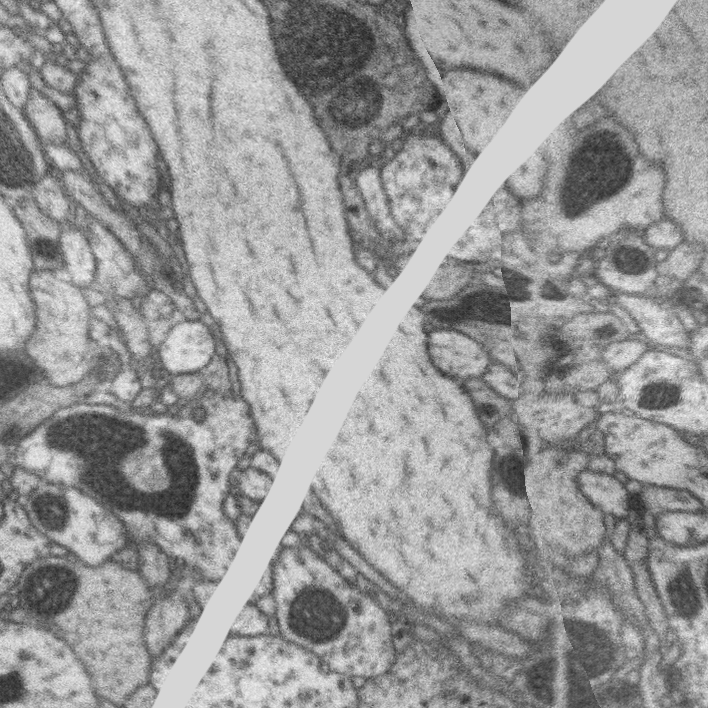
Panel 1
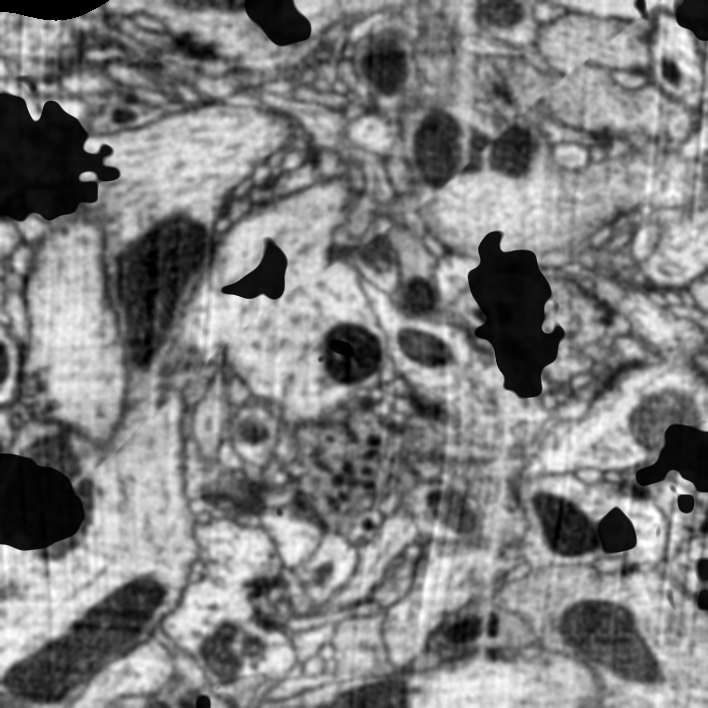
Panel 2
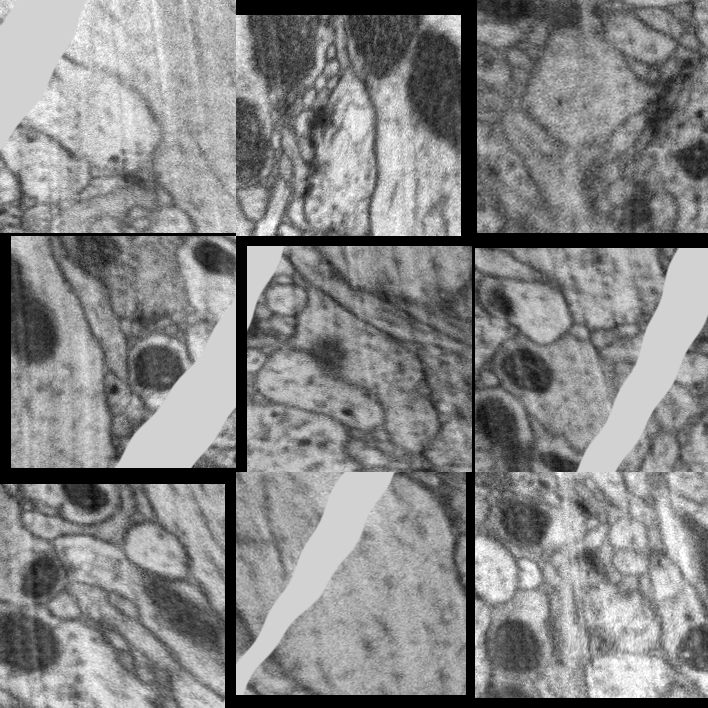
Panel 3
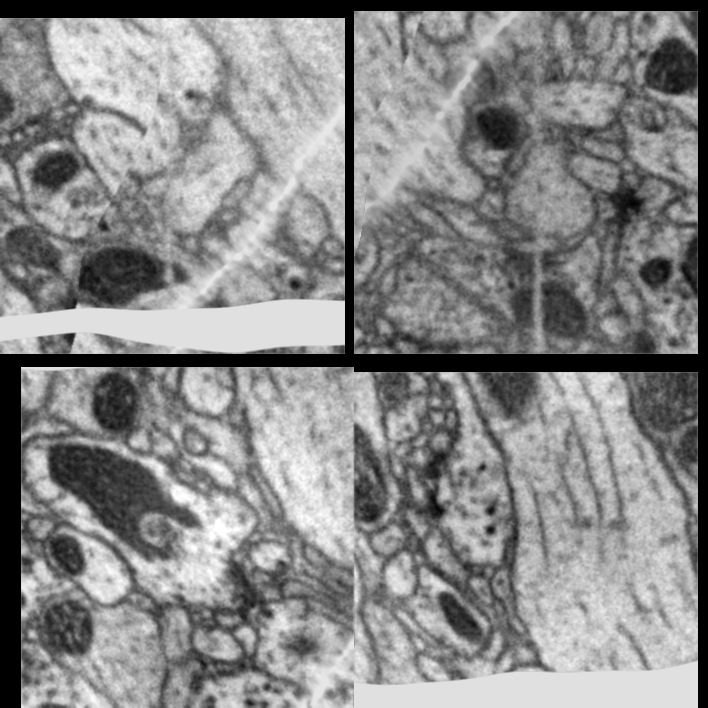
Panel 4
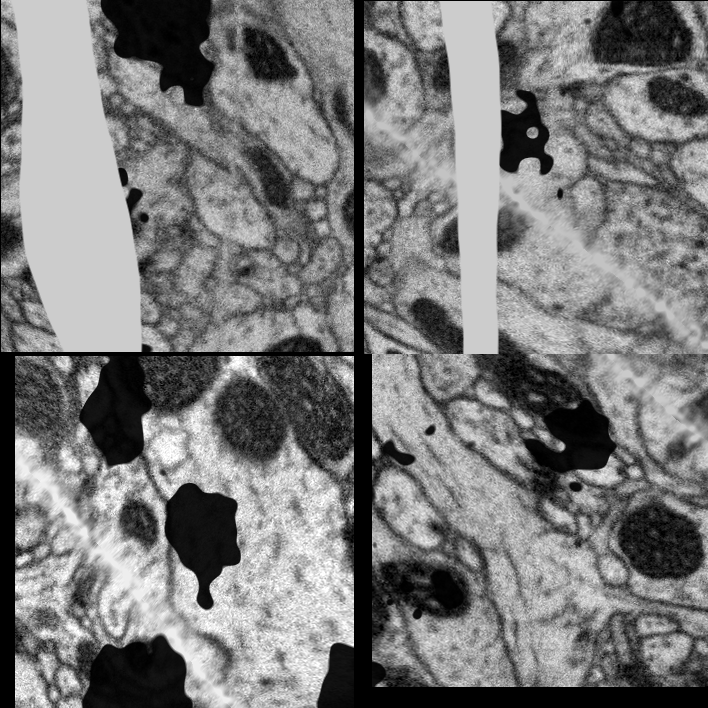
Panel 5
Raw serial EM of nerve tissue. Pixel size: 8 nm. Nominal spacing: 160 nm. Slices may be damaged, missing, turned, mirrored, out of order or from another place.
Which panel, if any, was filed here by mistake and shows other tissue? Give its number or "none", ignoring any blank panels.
2

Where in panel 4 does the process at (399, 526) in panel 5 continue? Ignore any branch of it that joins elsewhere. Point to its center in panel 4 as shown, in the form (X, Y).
(98, 570)

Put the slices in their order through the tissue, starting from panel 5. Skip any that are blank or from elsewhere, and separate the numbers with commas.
5, 3, 4, 1

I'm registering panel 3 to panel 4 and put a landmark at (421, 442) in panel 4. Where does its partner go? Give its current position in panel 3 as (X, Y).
(309, 97)

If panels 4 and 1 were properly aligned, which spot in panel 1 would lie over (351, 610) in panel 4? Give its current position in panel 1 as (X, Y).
(357, 577)

